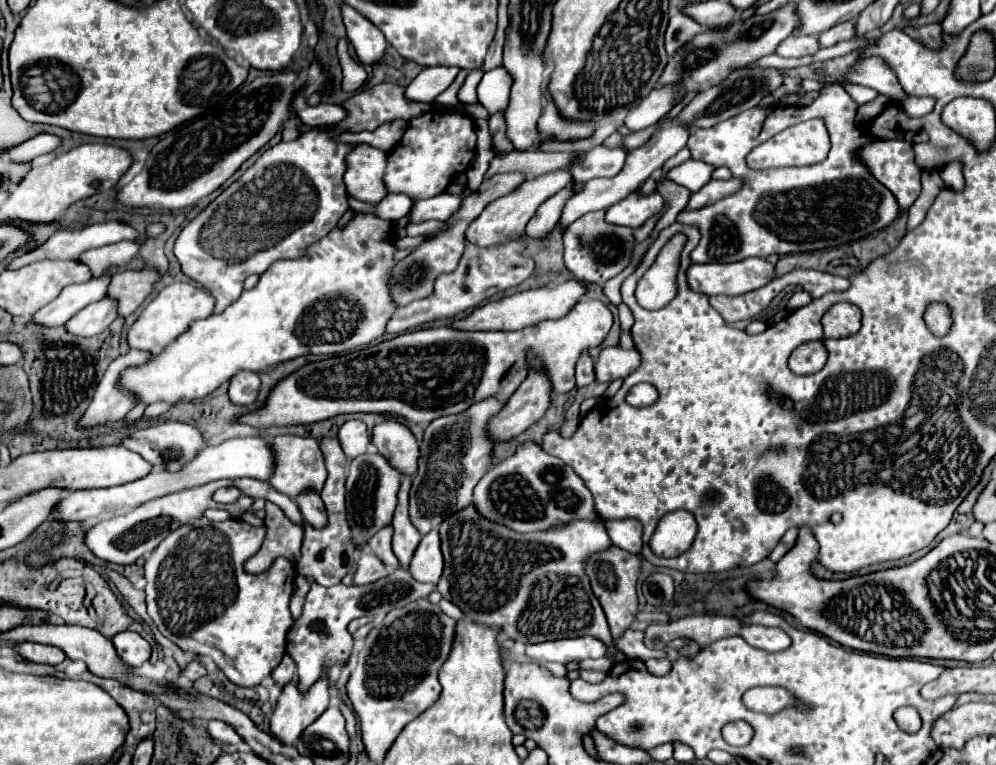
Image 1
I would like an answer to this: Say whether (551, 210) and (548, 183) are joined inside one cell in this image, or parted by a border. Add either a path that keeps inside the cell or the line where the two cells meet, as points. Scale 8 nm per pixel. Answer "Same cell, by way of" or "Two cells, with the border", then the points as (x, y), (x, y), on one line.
Two cells, with the border (524, 235), (527, 222), (535, 215), (539, 206), (549, 198), (552, 198), (559, 190), (563, 190), (569, 184), (573, 184)

